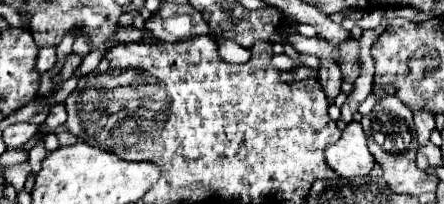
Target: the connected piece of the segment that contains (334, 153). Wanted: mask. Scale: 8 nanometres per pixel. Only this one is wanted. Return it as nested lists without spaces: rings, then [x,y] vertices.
[[[350,122],[336,144],[326,148],[326,162],[340,178],[352,176],[366,176],[372,166],[374,158],[366,146],[366,134],[358,122]]]

